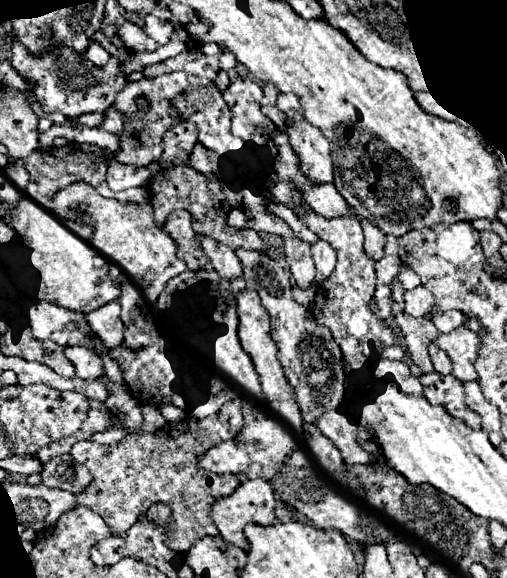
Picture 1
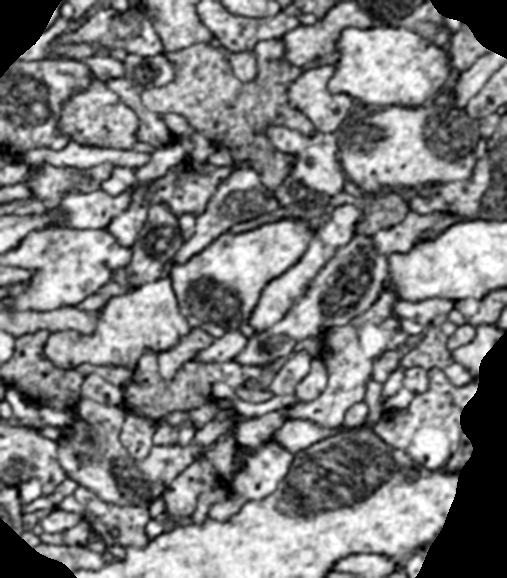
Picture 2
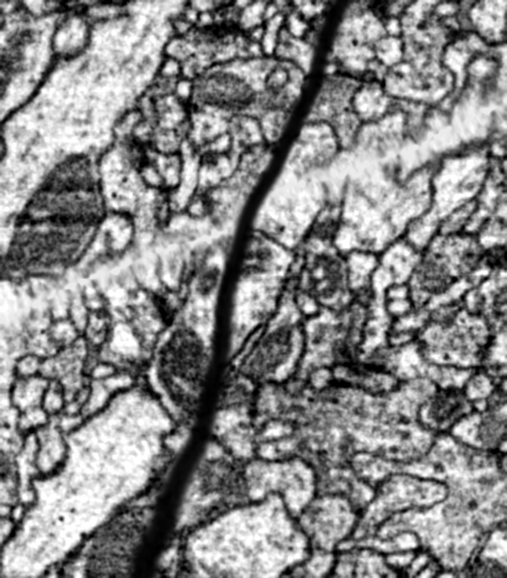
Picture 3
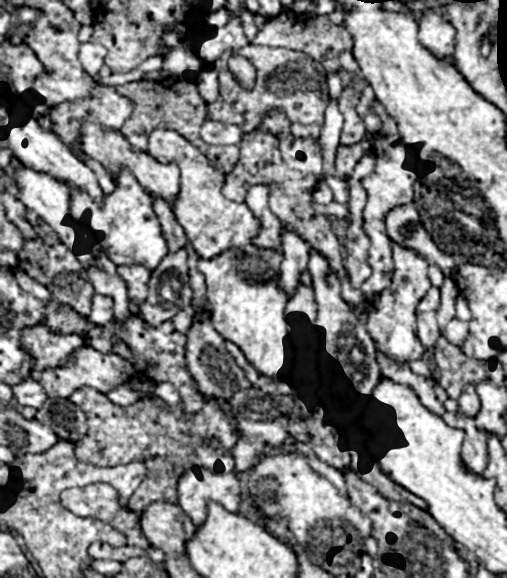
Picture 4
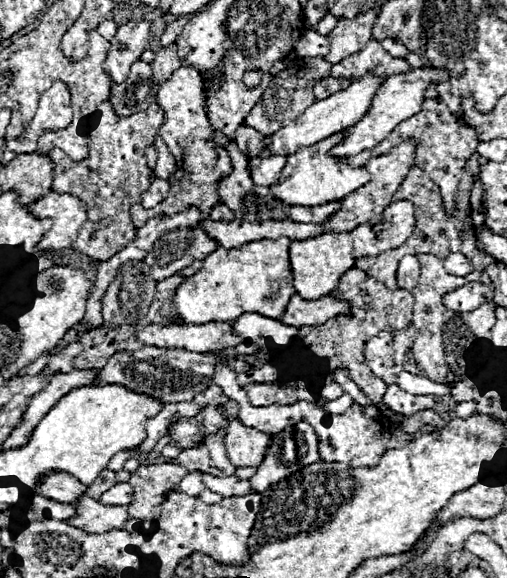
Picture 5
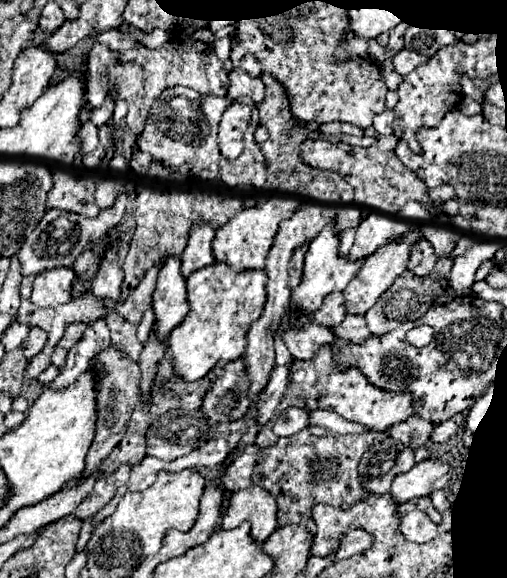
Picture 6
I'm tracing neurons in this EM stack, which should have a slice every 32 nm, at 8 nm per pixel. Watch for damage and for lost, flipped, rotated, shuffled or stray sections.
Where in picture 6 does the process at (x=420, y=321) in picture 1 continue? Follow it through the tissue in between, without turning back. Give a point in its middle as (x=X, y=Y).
(x=7, y=380)

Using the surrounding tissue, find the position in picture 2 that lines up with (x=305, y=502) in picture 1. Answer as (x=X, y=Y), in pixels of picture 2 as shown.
(x=374, y=123)

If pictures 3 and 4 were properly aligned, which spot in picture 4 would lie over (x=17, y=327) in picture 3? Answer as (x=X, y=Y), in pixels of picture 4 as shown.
(x=502, y=331)

